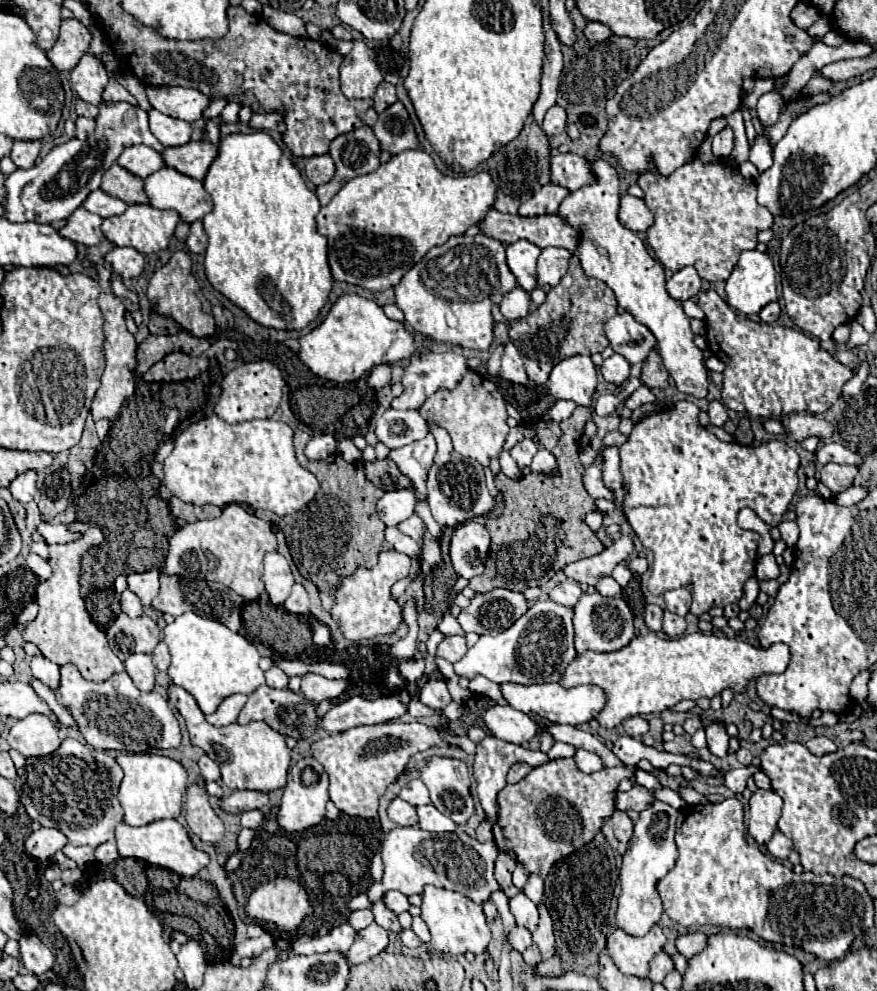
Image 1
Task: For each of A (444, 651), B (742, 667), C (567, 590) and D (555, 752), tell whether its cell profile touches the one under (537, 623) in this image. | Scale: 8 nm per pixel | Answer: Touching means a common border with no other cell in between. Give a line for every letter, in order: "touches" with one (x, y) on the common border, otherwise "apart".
A: touches (461, 657)
B: touches (567, 667)
C: touches (559, 603)
D: apart

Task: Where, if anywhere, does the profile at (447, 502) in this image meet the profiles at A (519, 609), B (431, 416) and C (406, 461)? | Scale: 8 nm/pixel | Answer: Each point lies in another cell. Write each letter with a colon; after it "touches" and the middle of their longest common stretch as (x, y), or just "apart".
A: apart
B: touches (453, 447)
C: touches (431, 465)

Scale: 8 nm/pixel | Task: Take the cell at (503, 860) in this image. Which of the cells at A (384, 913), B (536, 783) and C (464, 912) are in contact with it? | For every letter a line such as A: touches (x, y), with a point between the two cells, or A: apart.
A: apart
B: touches (509, 855)
C: apart

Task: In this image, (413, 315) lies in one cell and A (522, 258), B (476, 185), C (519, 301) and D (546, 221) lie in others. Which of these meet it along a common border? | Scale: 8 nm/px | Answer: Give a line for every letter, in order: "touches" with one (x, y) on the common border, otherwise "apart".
A: touches (509, 267)
B: touches (425, 255)
C: touches (507, 293)
D: touches (493, 238)

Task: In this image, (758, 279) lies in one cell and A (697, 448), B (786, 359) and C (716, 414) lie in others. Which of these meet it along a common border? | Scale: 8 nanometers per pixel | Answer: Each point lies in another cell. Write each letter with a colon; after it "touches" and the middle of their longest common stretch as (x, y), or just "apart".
A: apart
B: touches (735, 309)
C: apart

